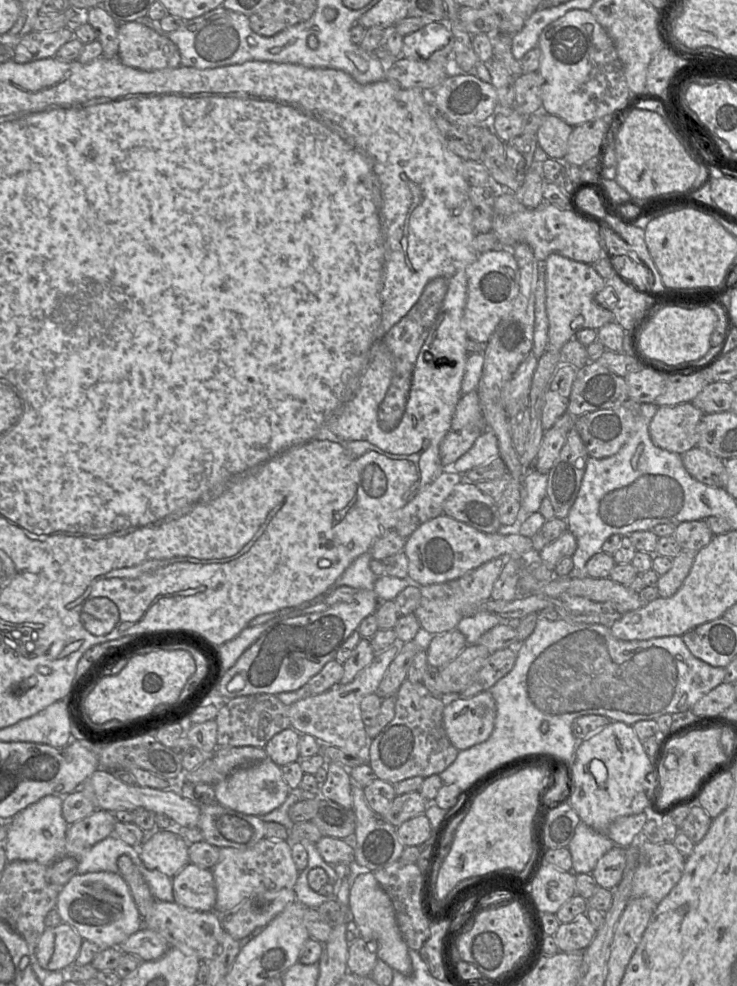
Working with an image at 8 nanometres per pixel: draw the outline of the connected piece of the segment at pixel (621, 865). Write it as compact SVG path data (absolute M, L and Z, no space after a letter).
M614 846L597 862L592 876L605 889L614 889L622 880L626 868L626 848Z

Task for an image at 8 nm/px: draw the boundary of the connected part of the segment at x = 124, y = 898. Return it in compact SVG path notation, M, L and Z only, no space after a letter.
M89 872L74 875L60 890L56 910L62 922L71 925L83 938L99 948L118 947L143 927L143 919L120 873Z

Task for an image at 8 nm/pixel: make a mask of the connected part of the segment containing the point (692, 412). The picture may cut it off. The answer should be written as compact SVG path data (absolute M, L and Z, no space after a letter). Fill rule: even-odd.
M691 402L676 405L659 406L649 424L652 442L665 450L683 454L697 446L698 426L704 413Z

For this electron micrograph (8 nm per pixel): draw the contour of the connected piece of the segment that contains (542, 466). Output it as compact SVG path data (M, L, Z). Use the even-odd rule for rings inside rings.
M565 412L550 429L544 431L533 469L545 474L549 472L565 444L568 432L574 426L575 418L578 417Z

